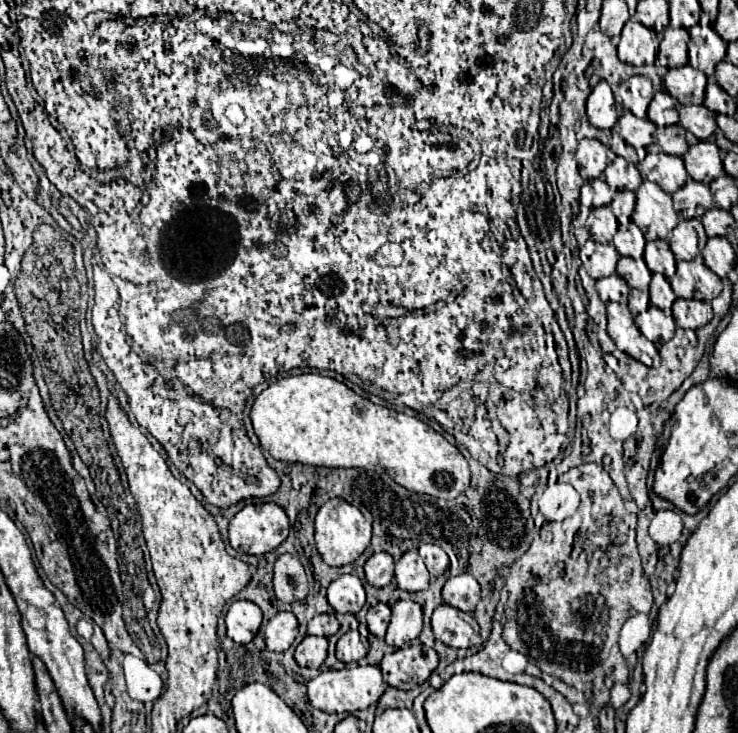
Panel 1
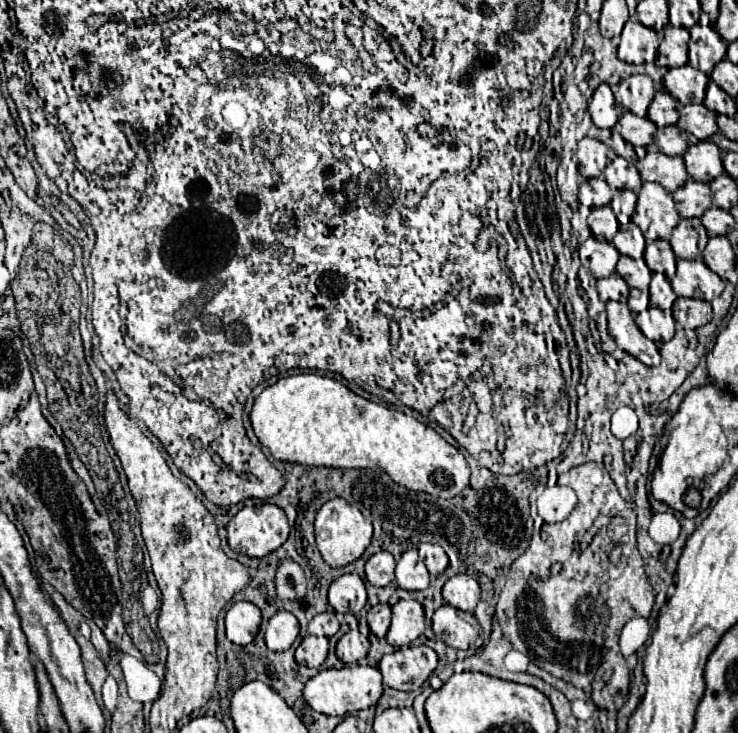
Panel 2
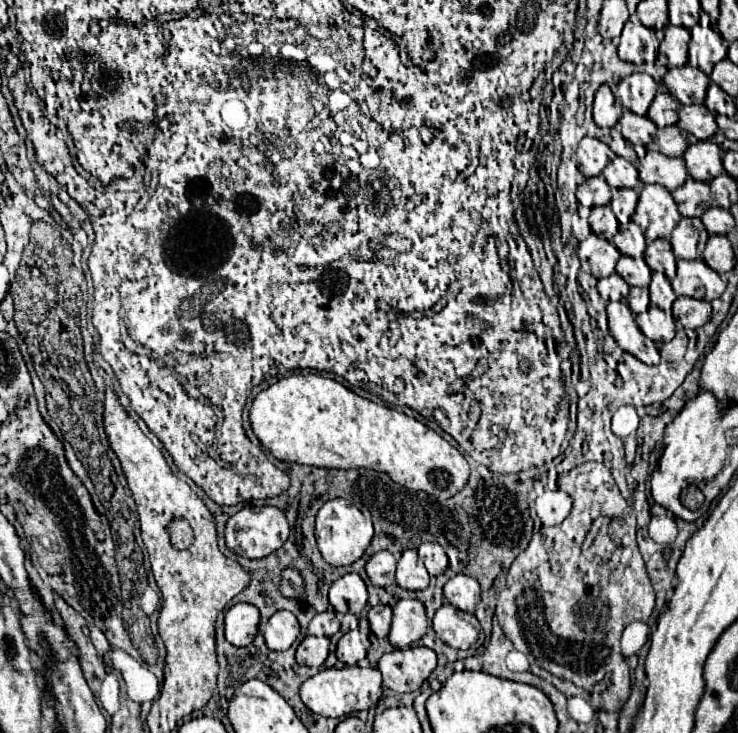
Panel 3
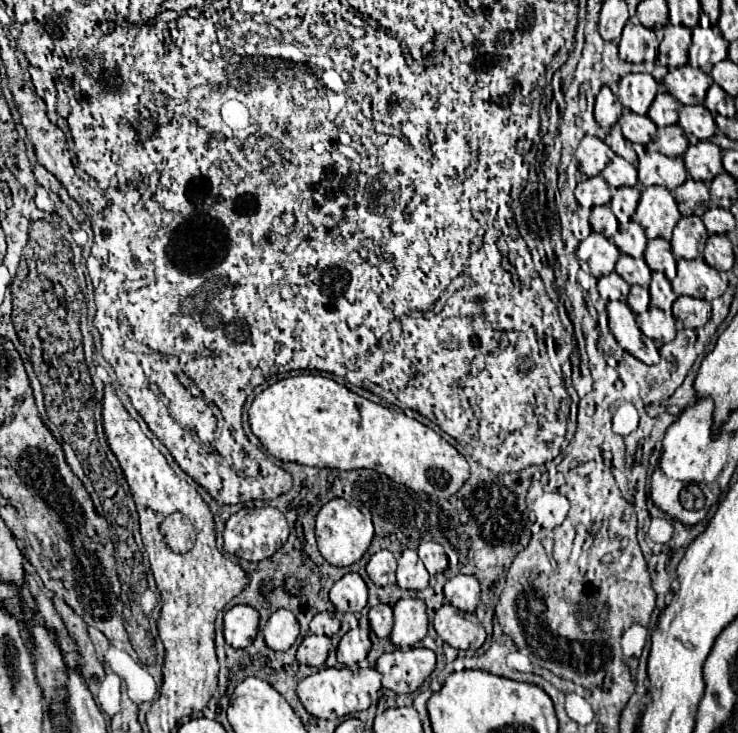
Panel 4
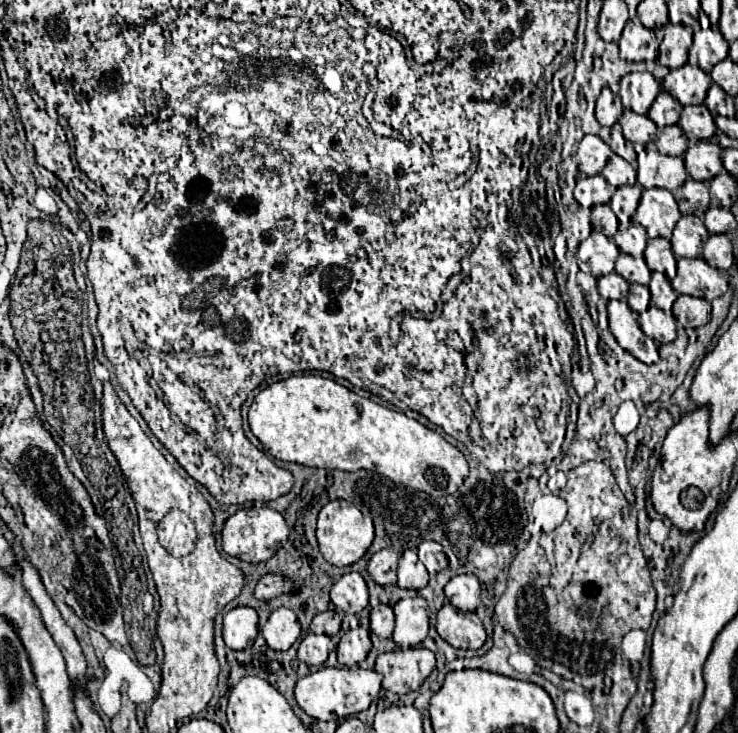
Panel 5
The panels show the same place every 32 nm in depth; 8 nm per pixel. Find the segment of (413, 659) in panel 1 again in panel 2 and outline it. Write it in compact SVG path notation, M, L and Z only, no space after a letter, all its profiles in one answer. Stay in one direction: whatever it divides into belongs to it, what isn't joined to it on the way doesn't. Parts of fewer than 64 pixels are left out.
M414 644L414 646L398 648L392 654L386 654L380 660L378 668L384 676L386 686L394 690L410 692L426 682L426 678L434 672L436 664L438 664L438 656L430 646Z

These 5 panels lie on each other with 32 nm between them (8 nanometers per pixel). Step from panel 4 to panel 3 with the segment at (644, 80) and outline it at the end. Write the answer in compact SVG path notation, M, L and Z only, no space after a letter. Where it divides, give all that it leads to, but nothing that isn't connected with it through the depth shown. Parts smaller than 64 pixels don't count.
M630 74L618 84L620 104L638 116L646 116L652 98L656 96L656 82L648 74Z

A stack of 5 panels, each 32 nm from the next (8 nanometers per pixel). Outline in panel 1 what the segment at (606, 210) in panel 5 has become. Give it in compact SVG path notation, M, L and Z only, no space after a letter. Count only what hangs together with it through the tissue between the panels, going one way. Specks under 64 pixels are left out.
M602 206L600 210L592 210L586 220L586 230L588 230L590 238L596 242L602 242L602 244L612 242L616 228L620 228L620 226L616 216L612 214L612 210L608 210L608 206Z

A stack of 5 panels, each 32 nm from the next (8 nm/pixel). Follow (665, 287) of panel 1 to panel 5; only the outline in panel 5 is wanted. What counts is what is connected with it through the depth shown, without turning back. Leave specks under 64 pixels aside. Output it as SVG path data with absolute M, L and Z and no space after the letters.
M654 272L648 288L650 288L650 294L652 294L652 304L656 304L660 310L664 310L668 314L672 310L674 300L678 298L674 288L670 286L670 280L664 274Z

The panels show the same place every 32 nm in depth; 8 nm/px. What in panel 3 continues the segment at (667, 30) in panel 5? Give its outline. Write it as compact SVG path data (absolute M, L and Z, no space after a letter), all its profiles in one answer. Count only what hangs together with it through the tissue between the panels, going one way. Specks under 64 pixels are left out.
M666 26L658 48L658 64L666 68L684 66L688 62L690 30L682 26Z

